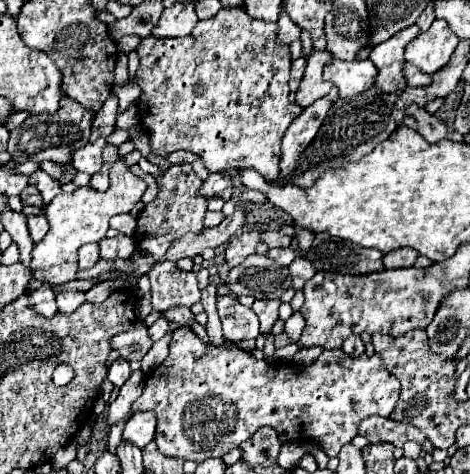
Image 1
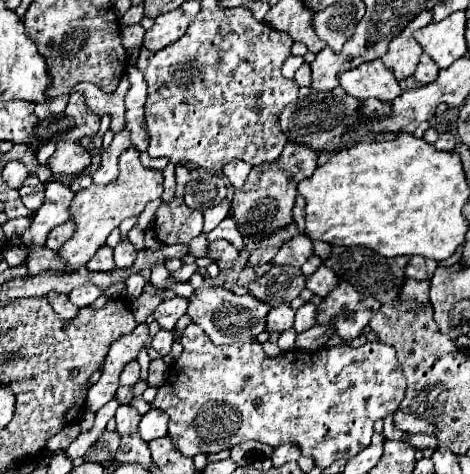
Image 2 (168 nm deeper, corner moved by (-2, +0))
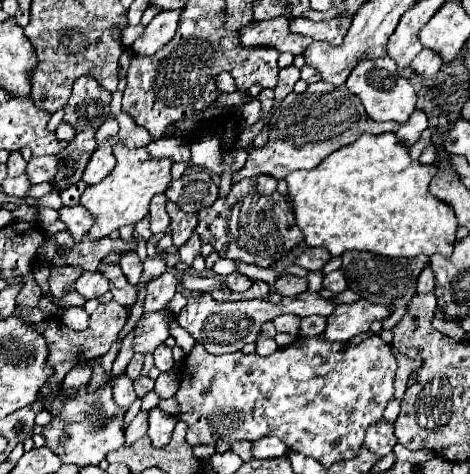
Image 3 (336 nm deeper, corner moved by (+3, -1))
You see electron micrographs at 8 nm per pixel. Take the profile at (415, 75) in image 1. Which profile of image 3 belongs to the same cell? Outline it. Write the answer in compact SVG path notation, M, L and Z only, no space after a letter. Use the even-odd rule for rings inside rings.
M423 49L423 51L411 61L411 69L413 69L417 75L425 77L425 79L433 79L433 77L437 75L437 71L441 69L441 65L443 65L441 57L435 55L435 51L431 51L431 49Z

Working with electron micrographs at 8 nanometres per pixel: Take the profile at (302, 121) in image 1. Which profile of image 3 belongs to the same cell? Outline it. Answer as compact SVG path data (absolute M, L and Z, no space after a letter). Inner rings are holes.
M255 175L255 179L241 179L239 183L233 183L231 193L225 199L219 197L217 203L197 213L199 225L195 231L201 235L203 243L211 243L221 257L269 267L303 241L287 201L275 199L275 189L277 179L271 179L271 175Z

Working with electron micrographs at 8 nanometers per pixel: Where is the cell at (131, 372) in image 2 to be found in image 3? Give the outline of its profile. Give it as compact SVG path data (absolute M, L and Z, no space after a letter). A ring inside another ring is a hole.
M135 353L133 359L131 359L129 365L127 365L125 375L127 375L129 379L137 379L139 373L141 373L141 367L143 367L143 353Z

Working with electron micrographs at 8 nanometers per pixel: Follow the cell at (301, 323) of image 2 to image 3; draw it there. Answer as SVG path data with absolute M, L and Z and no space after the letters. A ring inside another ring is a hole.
M311 315L311 317L303 317L301 319L301 327L299 327L299 337L317 337L323 333L325 329L325 317L319 315Z

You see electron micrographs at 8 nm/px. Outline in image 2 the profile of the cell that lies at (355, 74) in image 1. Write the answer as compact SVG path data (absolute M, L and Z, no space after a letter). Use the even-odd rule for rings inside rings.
M382 60L364 62L358 68L340 74L338 80L346 94L358 100L378 98L382 102L392 102L396 96L402 94L402 88L396 82L392 70L386 68Z

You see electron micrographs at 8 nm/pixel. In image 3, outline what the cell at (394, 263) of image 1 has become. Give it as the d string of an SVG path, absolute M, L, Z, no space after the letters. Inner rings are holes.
M427 265L427 267L419 273L419 279L417 279L417 293L431 293L433 287L435 287L433 271L431 271L431 267Z

